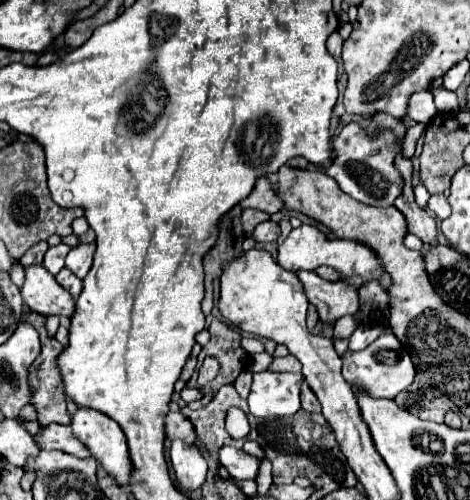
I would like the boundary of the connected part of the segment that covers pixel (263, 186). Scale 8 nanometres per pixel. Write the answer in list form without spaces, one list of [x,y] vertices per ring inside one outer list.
[[[259,179],[257,181],[257,187],[253,189],[253,193],[241,201],[241,207],[247,209],[259,209],[259,211],[265,211],[269,215],[277,213],[283,209],[283,201],[277,197],[277,193],[273,191],[273,185],[269,183],[269,179]]]

